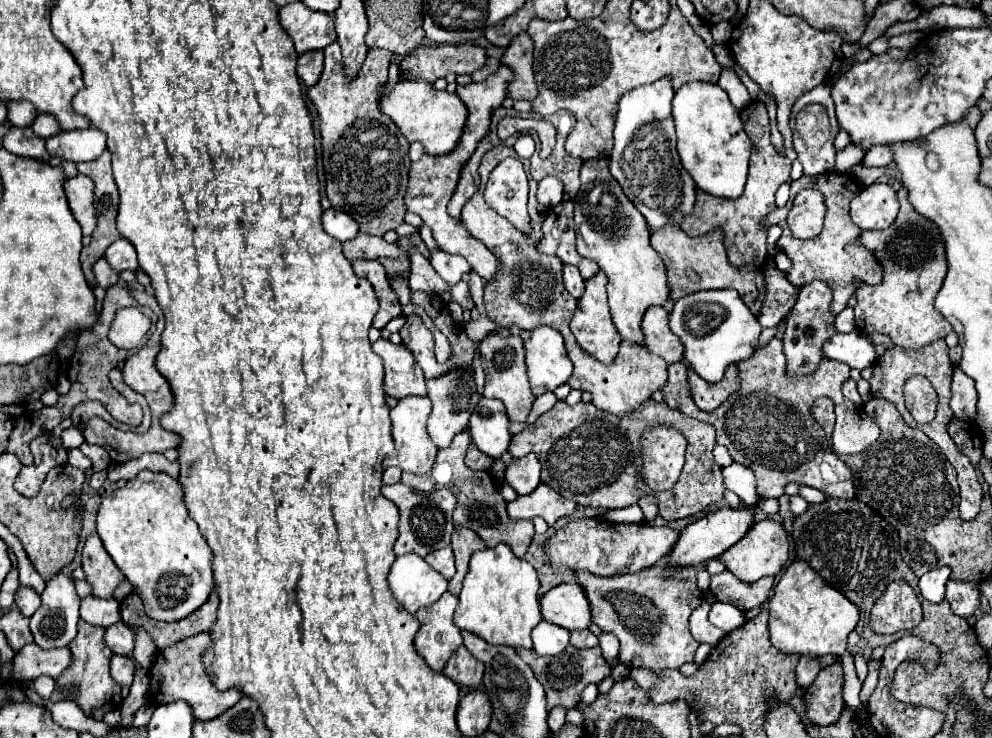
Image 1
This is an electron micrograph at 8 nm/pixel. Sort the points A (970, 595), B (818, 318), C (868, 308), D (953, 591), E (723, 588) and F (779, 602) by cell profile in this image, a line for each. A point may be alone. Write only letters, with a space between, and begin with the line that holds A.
A D
B
C
E
F

